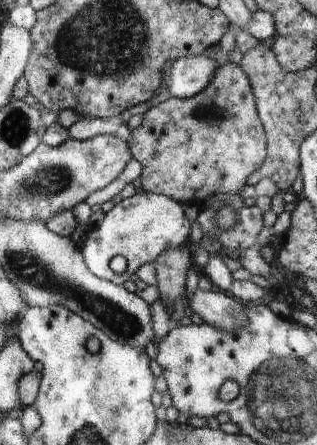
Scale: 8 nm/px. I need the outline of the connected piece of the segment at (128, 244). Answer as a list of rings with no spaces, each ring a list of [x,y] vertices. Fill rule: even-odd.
[[[151,192],[137,193],[133,197],[124,198],[116,205],[108,205],[102,222],[92,229],[83,246],[79,247],[88,270],[95,277],[124,286],[142,265],[154,262],[160,253],[169,248],[189,244],[191,224],[181,205],[182,203],[163,194]],[[118,255],[128,262],[128,269],[121,275],[112,272],[109,267],[109,262]]]

